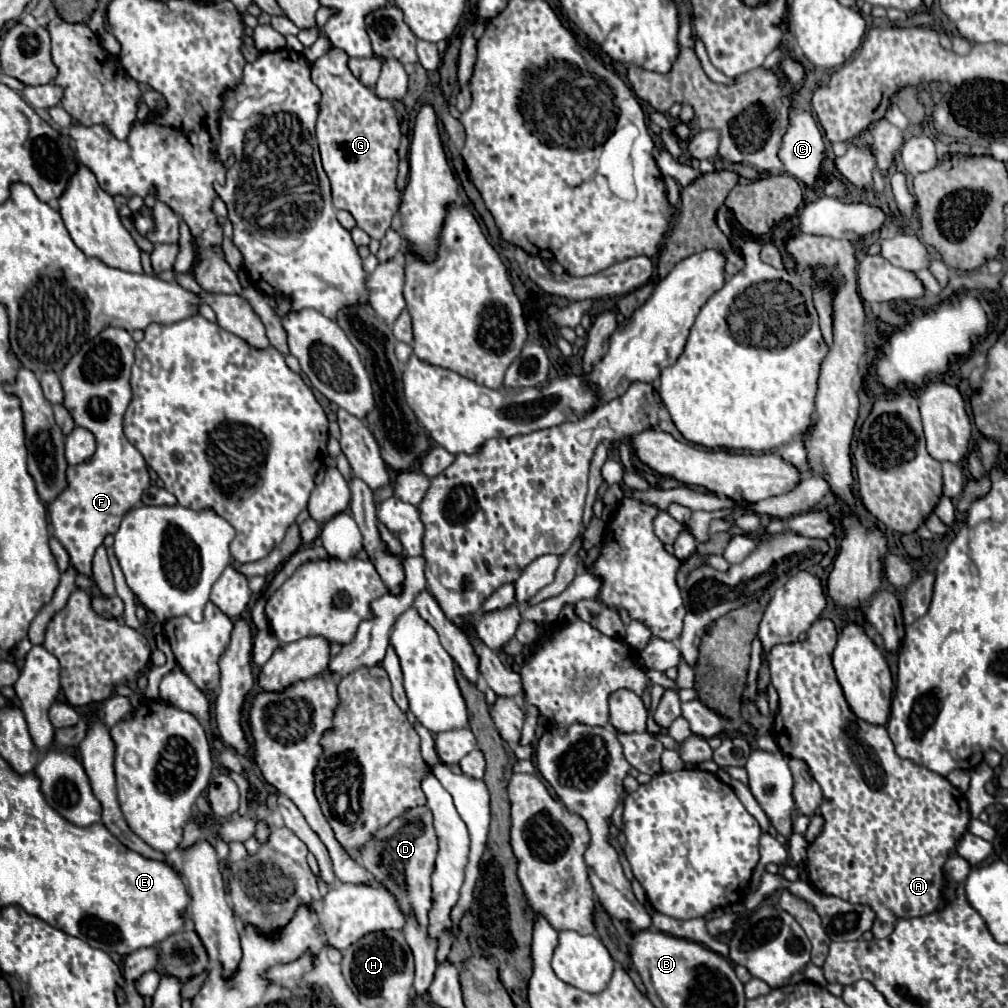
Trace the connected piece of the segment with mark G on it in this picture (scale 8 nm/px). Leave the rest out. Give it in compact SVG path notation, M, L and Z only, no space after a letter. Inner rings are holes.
M334 48L312 64L312 80L322 92L316 140L332 186L332 204L348 210L370 238L380 240L400 206L400 192L396 190L400 122L394 106L388 100L376 98L372 88L360 84L346 62L348 56Z

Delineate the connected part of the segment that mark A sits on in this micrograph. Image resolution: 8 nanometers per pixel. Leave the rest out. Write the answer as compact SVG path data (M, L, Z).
M820 618L816 620L810 630L808 630L808 636L806 640L798 640L798 642L790 642L790 644L776 644L770 652L768 652L768 668L770 668L770 682L772 686L776 688L778 692L778 712L776 712L776 718L774 718L774 728L772 728L772 736L774 740L778 742L780 750L790 756L790 758L800 758L806 762L810 774L814 776L814 780L820 784L822 788L822 806L820 806L820 812L824 816L824 828L822 828L822 834L810 842L808 846L808 866L806 866L806 872L808 872L808 878L812 882L814 888L818 888L820 892L824 894L832 894L832 896L838 896L838 898L844 898L848 902L854 902L854 904L866 904L870 908L874 908L876 912L876 922L874 922L874 928L872 928L872 934L874 938L886 938L892 934L892 928L896 924L898 918L918 918L918 916L926 916L926 914L932 914L938 906L944 904L944 874L942 874L942 866L944 862L948 860L948 856L954 852L956 848L956 842L960 840L960 836L966 832L968 828L968 822L970 822L970 814L968 814L968 802L966 802L966 796L954 788L944 776L940 774L932 774L928 768L924 766L916 766L914 762L908 762L908 760L902 760L898 758L898 754L894 752L894 746L892 746L892 740L888 738L888 732L884 726L874 726L874 724L868 724L864 722L862 718L858 718L852 708L848 706L846 698L844 698L844 692L842 692L842 686L836 678L836 672L834 672L834 666L832 666L832 652L834 652L834 646L838 642L838 630L834 626L832 620L828 618Z

